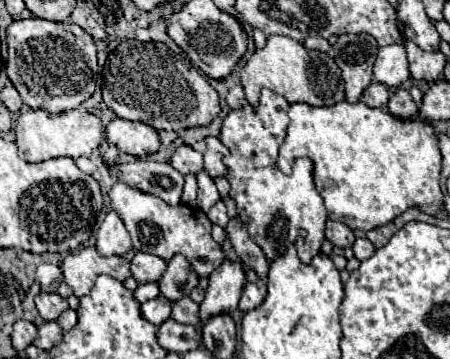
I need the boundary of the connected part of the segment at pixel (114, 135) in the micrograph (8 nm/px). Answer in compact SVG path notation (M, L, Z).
M119 117L105 127L105 135L109 143L115 143L119 147L119 151L137 157L153 155L161 147L159 133L151 125L133 123Z

